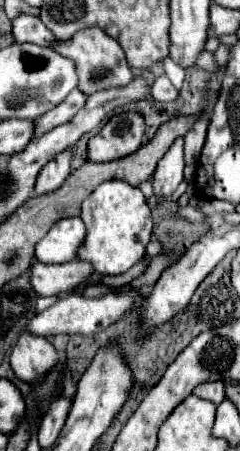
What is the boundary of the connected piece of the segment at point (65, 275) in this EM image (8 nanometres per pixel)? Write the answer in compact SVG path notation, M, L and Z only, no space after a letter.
M77 259L61 265L43 265L39 261L31 261L31 289L43 297L73 291L81 283L89 281L91 275L91 265Z

